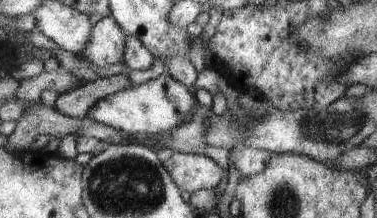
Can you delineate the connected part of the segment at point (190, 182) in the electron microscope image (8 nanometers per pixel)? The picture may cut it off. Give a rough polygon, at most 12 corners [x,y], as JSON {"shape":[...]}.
{"shape":[[205,154],[163,162],[179,189],[214,189],[227,171]]}

